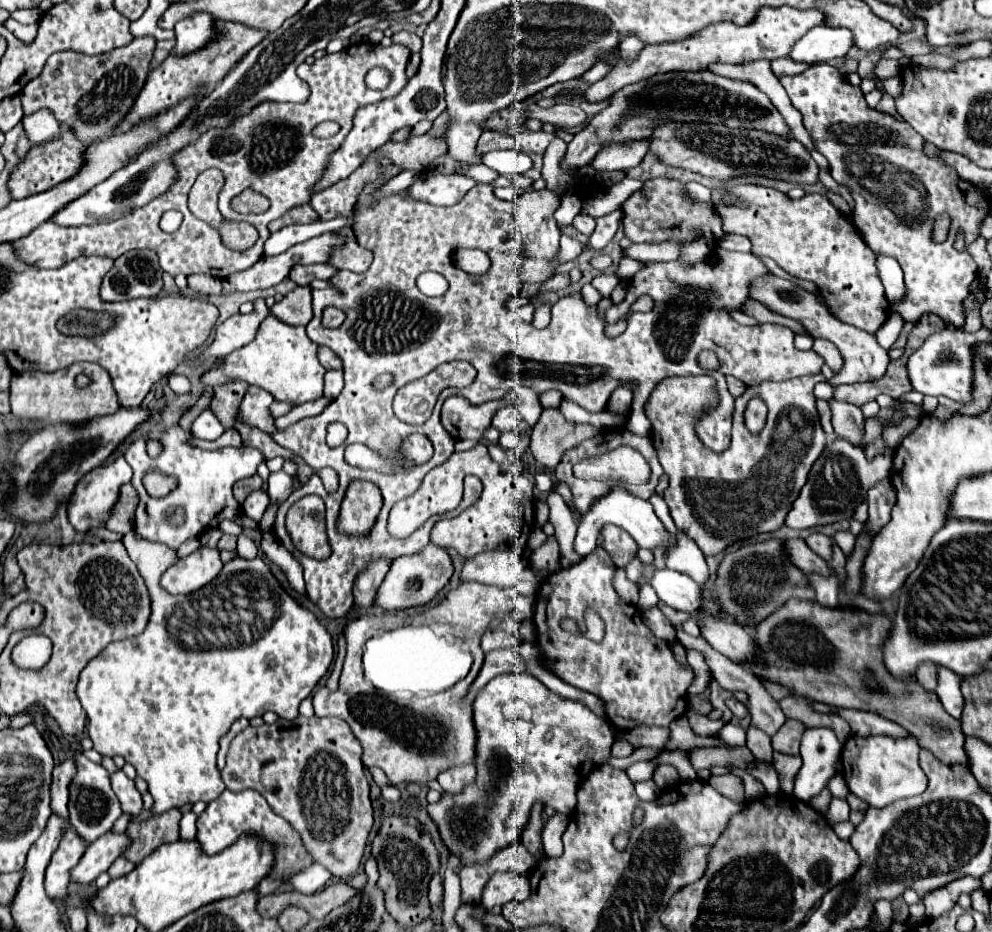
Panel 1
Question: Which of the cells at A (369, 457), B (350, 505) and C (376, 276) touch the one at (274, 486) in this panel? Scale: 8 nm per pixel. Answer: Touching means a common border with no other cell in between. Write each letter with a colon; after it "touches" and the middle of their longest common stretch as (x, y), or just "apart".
A: apart
B: apart
C: touches (287, 497)

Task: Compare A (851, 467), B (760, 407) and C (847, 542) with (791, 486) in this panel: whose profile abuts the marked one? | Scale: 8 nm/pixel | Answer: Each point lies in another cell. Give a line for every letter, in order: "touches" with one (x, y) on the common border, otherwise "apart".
A: touches (805, 482)
B: touches (766, 414)
C: apart

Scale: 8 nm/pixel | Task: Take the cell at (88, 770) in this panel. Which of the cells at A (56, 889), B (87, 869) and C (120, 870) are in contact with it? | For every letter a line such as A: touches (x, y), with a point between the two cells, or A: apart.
A: touches (78, 834)
B: touches (98, 837)
C: apart

